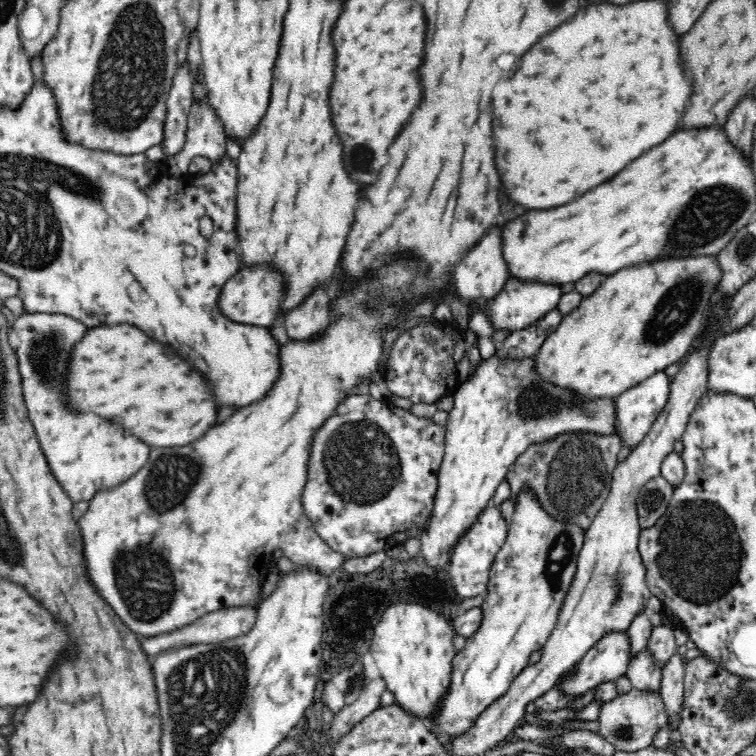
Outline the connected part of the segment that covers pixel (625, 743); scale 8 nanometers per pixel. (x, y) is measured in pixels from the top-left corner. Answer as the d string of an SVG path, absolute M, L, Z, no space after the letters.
M633 688L627 694L614 698L611 702L602 703L600 706L600 729L598 736L608 740L614 746L615 752L636 752L650 746L654 734L667 725L666 709L662 703L662 694L648 693Z

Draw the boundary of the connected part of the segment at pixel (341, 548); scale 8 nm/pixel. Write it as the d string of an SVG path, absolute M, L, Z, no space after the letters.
M370 394L344 397L336 406L332 416L329 417L312 435L307 481L301 496L304 514L312 521L320 538L325 540L332 550L348 558L368 556L368 554L392 548L396 544L404 545L404 542L410 538L418 538L424 530L425 524L429 521L436 498L438 473L445 451L445 427L434 423L431 419L416 417L410 411L392 405L389 400L374 399Z

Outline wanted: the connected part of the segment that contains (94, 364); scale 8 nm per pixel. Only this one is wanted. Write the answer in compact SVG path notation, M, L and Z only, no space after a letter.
M120 324L90 328L76 344L70 360L70 372L66 376L68 404L76 412L94 412L104 420L122 424L130 430L130 434L134 434L148 446L186 446L198 440L216 422L216 406L206 380L198 372L188 368L188 362L184 362L174 350L158 346L158 342L150 340L136 326Z

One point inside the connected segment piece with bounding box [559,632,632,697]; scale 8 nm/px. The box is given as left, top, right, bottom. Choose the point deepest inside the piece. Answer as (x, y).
(607, 661)

